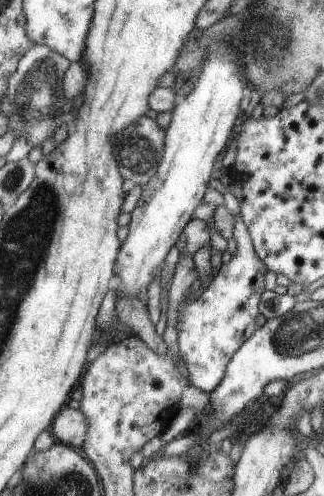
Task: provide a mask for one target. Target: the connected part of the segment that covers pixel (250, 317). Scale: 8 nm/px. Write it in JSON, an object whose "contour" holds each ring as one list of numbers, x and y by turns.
{"contour":[[240,217,233,226,236,242,234,254,226,263,221,263,212,281,203,286,203,291,194,297,195,291,186,291,176,307,176,330,179,357,188,370,189,384,210,393,223,378,226,364,242,343,253,335,254,319,258,313,258,297,264,291,262,279,266,267,252,246,250,235]]}

